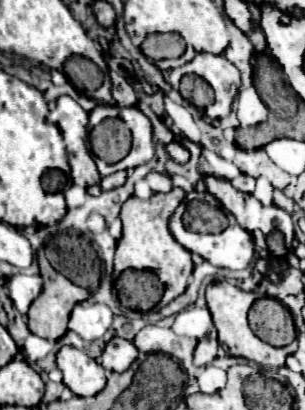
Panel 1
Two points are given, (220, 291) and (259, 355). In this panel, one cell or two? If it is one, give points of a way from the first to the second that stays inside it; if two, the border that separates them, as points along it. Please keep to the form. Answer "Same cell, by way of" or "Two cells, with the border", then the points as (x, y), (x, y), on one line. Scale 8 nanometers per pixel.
Same cell, by way of (236, 324)

